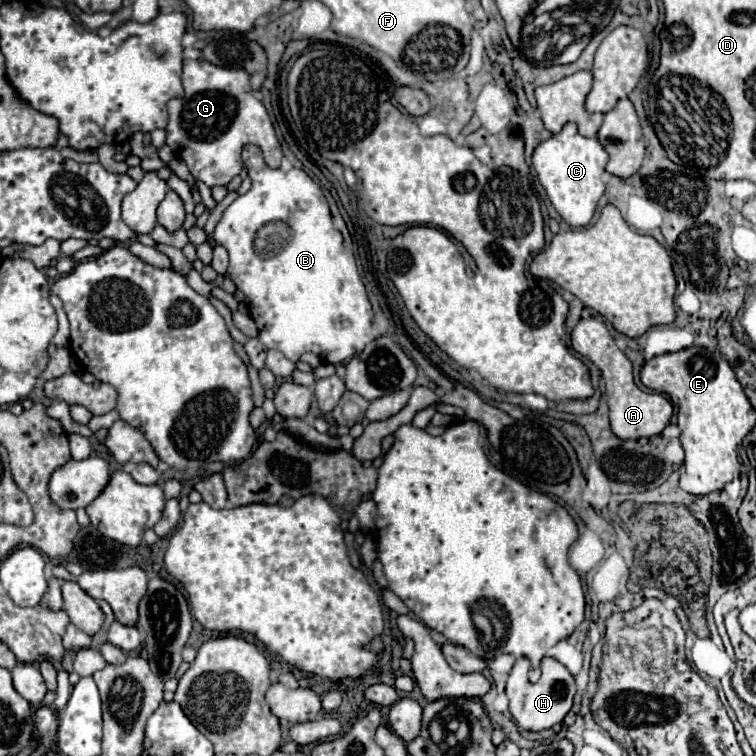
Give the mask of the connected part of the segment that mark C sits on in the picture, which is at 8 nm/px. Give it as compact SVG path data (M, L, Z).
M566 123L564 129L550 139L542 141L532 155L532 165L544 187L550 203L560 213L560 217L572 227L584 227L590 223L596 205L604 193L604 167L608 163L608 153L596 137L582 137L576 123Z

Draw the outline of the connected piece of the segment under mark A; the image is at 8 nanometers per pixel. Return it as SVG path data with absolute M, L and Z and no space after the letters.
M598 317L580 319L572 331L572 347L582 357L590 359L600 371L606 386L607 405L610 407L610 427L620 439L640 439L660 435L672 417L670 401L660 393L646 393L636 387L632 379L630 359L616 347L614 337L606 329L604 321Z

